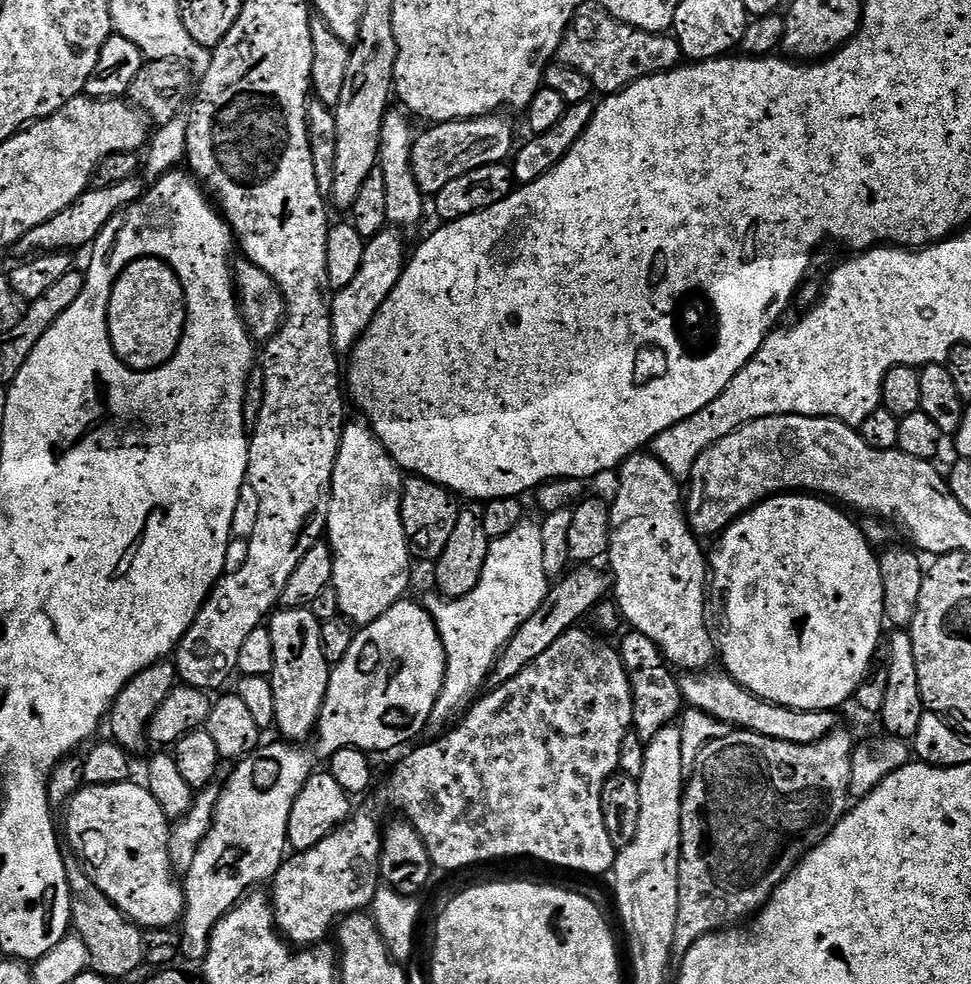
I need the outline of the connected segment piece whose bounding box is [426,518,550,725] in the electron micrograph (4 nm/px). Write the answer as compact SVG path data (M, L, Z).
M525 518L510 530L510 534L506 534L506 538L489 543L482 578L470 594L455 598L433 594L426 600L428 613L436 623L448 659L444 685L432 711L433 725L446 723L455 708L463 709L477 695L475 692L484 683L489 683L496 659L510 638L514 638L517 630L544 605L549 596L550 577L546 574L546 566L542 566L542 530L537 521Z

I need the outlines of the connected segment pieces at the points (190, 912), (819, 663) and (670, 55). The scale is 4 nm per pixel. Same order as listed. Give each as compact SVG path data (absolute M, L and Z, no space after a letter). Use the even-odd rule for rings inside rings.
M265 743L233 767L236 769L224 788L219 789L220 798L210 830L201 842L194 862L186 869L188 877L182 880L184 952L196 962L203 961L208 953L216 923L245 896L259 889L263 880L264 883L271 881L284 865L290 848L296 799L305 791L304 783L313 779L314 767L312 756L304 746L279 743Z
M777 494L760 501L754 508L748 509L743 516L733 520L715 541L716 549L710 552L710 584L713 589L724 592L728 588L728 625L724 628L724 637L718 640L718 656L724 659L723 671L733 676L742 687L750 690L758 698L768 700L783 708L794 710L818 710L830 712L840 710L847 700L855 697L856 691L869 675L875 661L876 647L882 639L880 631L886 628L884 619L884 595L882 594L882 570L873 545L864 534L864 529L855 524L847 511L841 510L835 503L816 494Z
M595 6L581 7L573 16L564 31L558 56L563 63L574 66L574 70L582 70L600 94L621 92L642 78L668 72L682 64L680 44L675 35L638 30Z

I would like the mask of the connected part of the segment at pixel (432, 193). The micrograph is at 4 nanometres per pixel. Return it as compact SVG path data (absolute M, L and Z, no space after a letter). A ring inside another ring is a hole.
M504 114L447 120L445 124L433 123L425 128L428 129L415 137L412 146L412 169L421 192L428 198L436 197L442 186L454 182L454 178L462 178L462 174L470 174L470 170L478 170L478 166L505 163L517 143L516 132Z

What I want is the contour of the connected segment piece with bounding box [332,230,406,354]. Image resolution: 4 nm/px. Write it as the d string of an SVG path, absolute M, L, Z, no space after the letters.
M385 230L371 237L364 246L362 270L358 270L358 278L354 278L350 286L339 289L333 295L332 342L337 353L351 353L357 342L366 334L370 322L374 322L382 302L386 302L386 298L400 281L406 263L406 252L404 256L404 240L399 235L403 236L399 231Z

